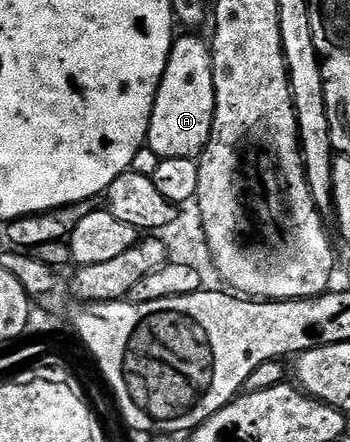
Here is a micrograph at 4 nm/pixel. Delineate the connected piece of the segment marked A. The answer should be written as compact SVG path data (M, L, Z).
M176 37L171 44L169 60L157 88L149 132L145 146L160 160L165 158L194 158L205 148L213 128L213 64L211 48L199 38Z

